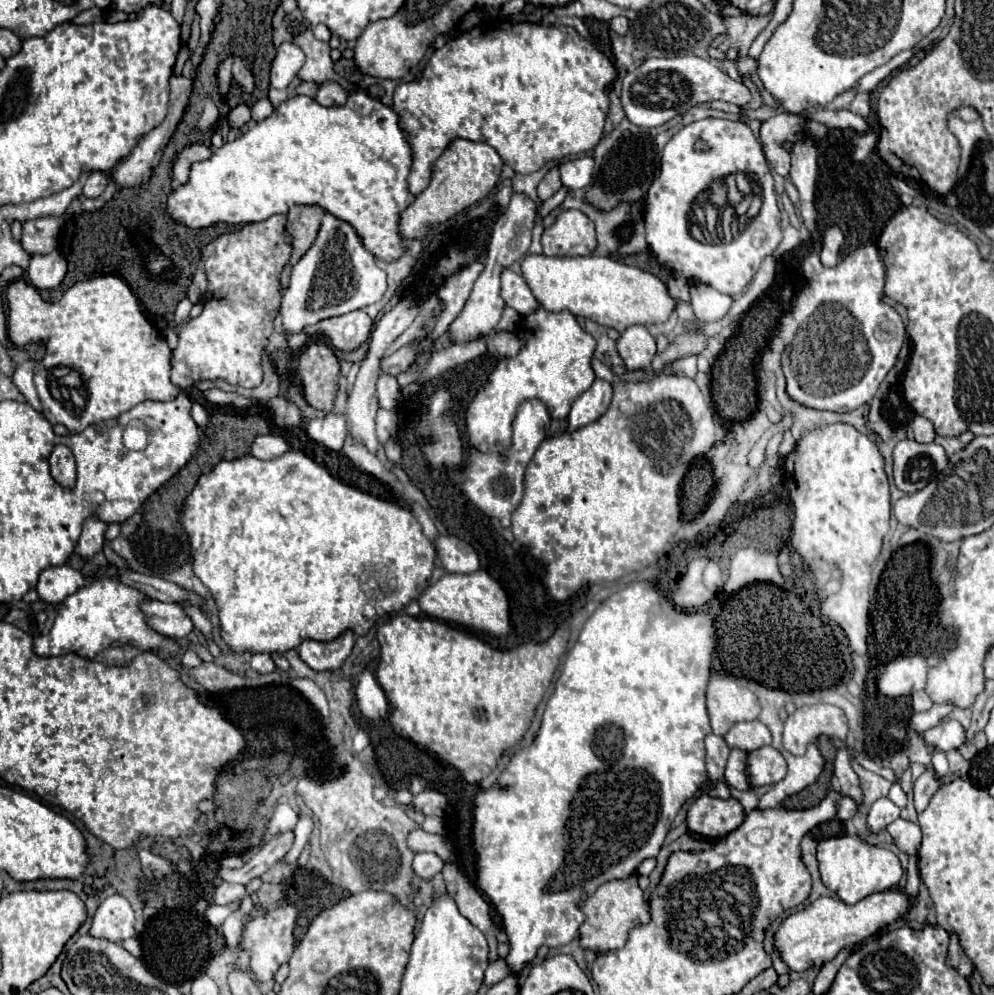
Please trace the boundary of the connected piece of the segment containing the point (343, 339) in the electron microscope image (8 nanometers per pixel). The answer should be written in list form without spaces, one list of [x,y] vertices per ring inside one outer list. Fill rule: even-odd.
[[[353,310],[343,316],[325,318],[313,326],[305,326],[303,332],[309,336],[325,336],[327,342],[337,350],[355,350],[371,334],[373,320],[363,310]]]

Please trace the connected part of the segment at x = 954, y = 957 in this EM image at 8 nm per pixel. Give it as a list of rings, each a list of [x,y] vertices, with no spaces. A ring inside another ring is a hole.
[[[951,936],[951,944],[949,944],[949,954],[947,954],[947,964],[951,968],[955,968],[963,978],[969,978],[973,972],[973,964],[971,960],[963,954],[963,948],[957,942],[957,936]]]

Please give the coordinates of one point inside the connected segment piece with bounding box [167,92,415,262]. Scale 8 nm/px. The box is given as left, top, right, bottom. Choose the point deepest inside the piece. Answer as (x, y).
(353, 160)

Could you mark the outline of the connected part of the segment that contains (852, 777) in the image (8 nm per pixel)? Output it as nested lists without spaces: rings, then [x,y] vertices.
[[[839,750],[837,752],[837,758],[835,758],[835,776],[841,784],[841,790],[853,798],[857,804],[863,802],[863,788],[861,788],[861,780],[857,776],[857,772],[851,768],[851,762],[849,762],[849,754],[845,750]]]

